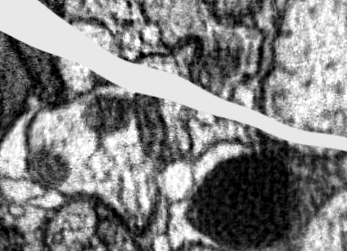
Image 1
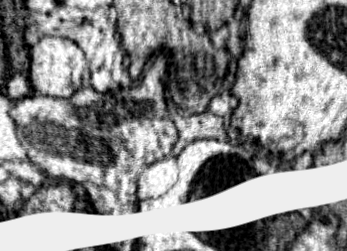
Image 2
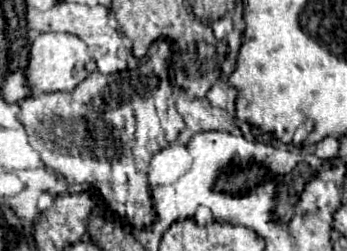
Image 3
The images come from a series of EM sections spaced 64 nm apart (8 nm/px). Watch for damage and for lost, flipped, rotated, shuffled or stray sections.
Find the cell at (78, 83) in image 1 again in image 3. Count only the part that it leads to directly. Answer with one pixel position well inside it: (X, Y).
(56, 63)

